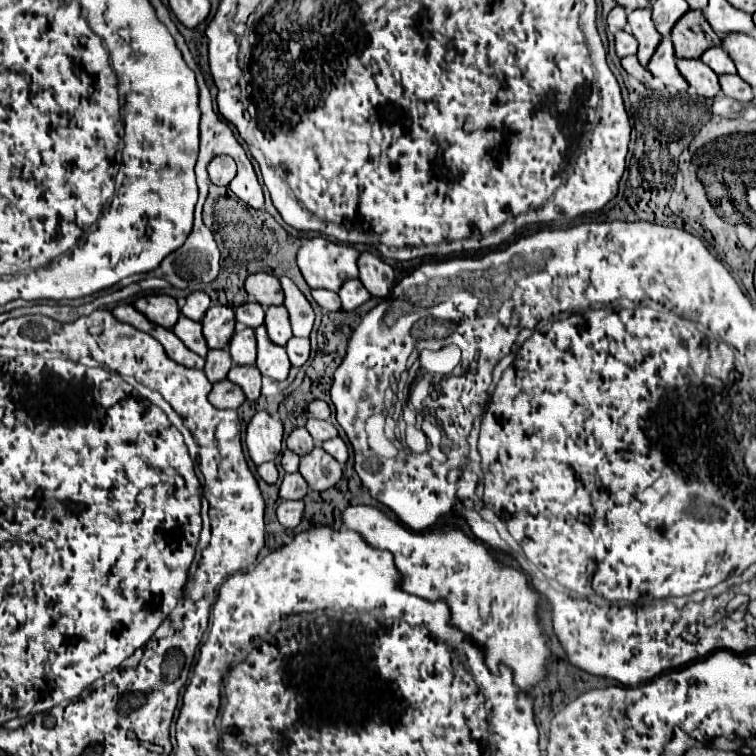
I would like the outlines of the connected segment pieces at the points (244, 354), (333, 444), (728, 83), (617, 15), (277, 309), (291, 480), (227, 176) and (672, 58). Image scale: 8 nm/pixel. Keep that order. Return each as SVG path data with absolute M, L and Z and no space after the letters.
M243 328L233 334L229 342L229 354L235 364L255 364L257 340L253 328Z
M337 436L337 438L331 438L331 440L327 440L327 442L323 442L323 448L325 448L331 456L335 456L335 460L339 460L341 464L345 464L347 458L349 458L347 444L345 444L339 436Z
M723 74L719 76L719 84L725 96L739 100L739 102L751 102L753 100L753 88L739 76L731 76L731 74Z
M615 6L609 16L607 16L607 24L611 28L617 28L617 30L625 30L627 28L627 12L623 6Z
M269 306L265 312L265 326L271 340L279 346L285 346L287 340L293 336L285 306Z
M299 472L295 474L287 474L281 482L281 490L279 490L279 496L283 500L301 500L305 494L307 494L307 482L303 480L303 476Z
M229 156L213 158L209 164L209 178L215 186L229 186L229 182L235 178L235 172L235 160L231 160Z
M663 38L663 44L659 44L659 48L653 54L653 58L649 60L647 68L651 70L653 76L661 78L667 88L675 88L675 90L687 90L689 88L687 80L677 70L677 56L673 50L671 38Z

